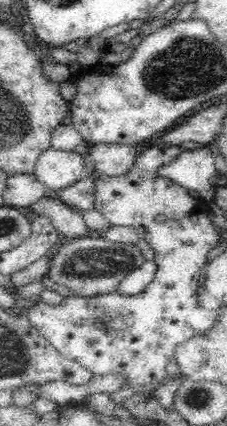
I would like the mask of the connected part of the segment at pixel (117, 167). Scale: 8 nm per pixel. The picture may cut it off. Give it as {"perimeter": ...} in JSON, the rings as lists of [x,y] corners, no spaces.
{"perimeter":[[[92,143],[87,156],[91,170],[101,175],[126,175],[138,157],[135,145]]]}

